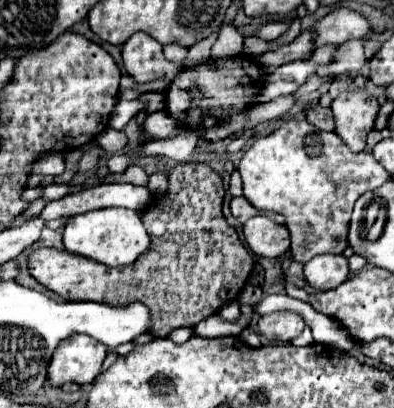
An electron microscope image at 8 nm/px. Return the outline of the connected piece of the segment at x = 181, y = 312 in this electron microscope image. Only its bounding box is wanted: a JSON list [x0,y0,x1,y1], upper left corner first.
[29,163,253,337]

